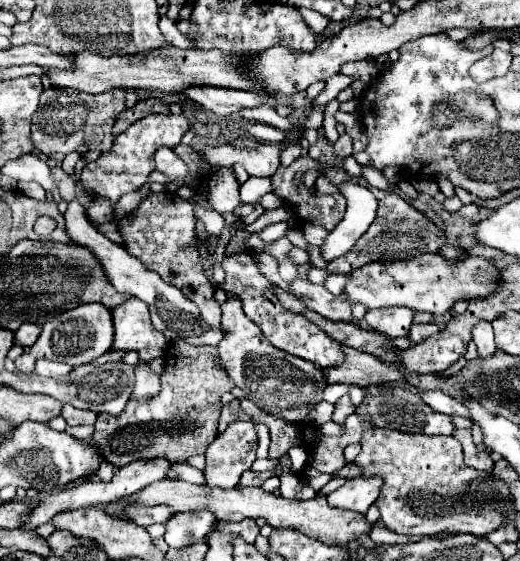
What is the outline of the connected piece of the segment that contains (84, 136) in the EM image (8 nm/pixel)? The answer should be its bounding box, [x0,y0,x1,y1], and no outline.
[31,88,125,162]

